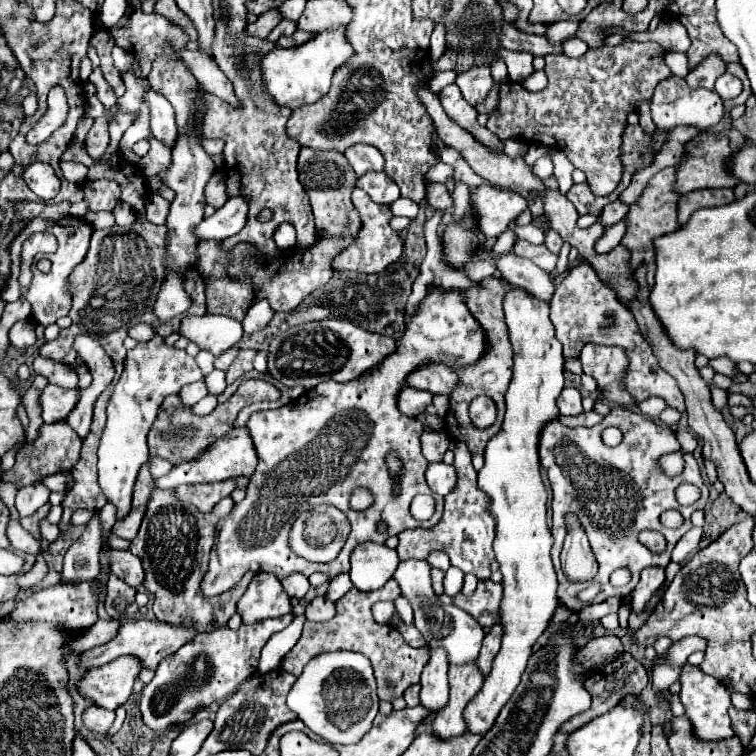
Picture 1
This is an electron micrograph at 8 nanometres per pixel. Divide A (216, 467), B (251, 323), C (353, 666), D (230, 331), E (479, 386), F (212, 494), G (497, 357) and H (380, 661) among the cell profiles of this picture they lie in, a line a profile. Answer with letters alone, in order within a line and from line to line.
A
B
C
D
E G
F
H

